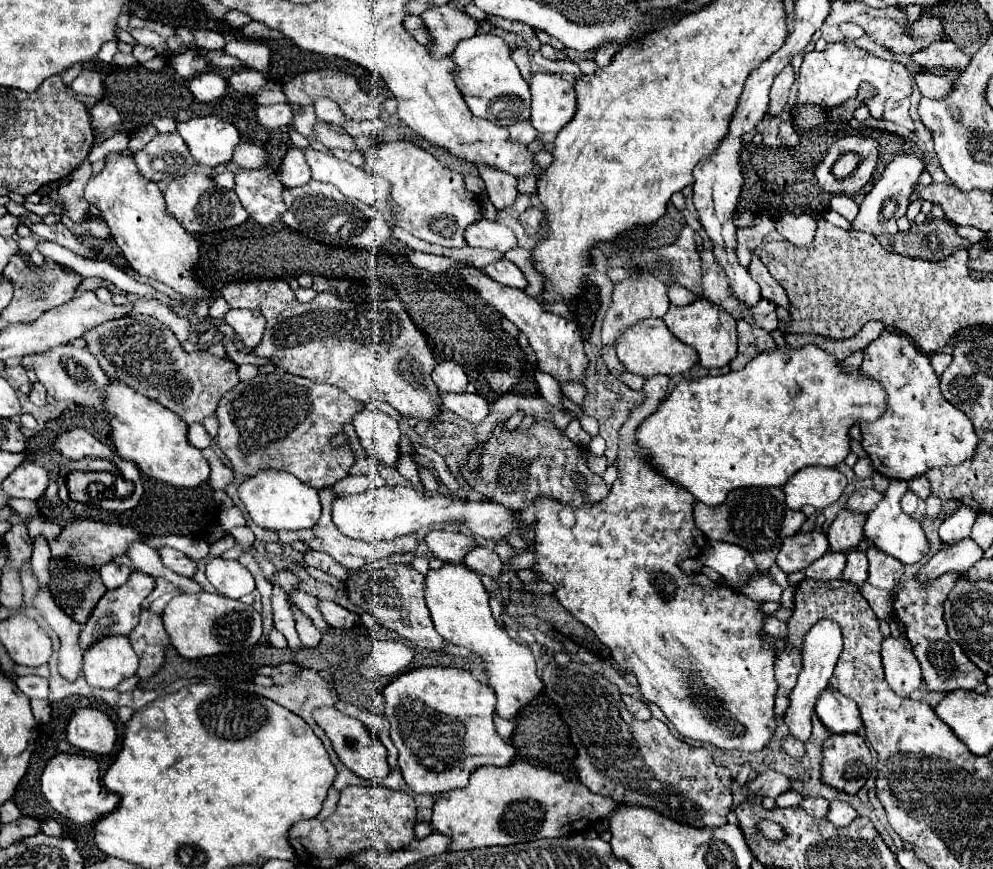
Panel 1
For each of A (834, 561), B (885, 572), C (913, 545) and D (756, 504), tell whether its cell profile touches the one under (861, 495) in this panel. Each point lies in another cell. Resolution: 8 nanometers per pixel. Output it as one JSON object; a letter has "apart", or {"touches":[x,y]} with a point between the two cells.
{"A":"apart","B":"apart","C":{"touches":[876,504]},"D":"apart"}

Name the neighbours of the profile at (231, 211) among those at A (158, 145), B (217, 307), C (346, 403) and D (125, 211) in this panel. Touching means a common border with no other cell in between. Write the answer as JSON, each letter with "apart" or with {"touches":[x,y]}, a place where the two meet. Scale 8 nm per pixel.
{"A":{"touches":[180,176]},"B":"apart","C":"apart","D":{"touches":[175,219]}}

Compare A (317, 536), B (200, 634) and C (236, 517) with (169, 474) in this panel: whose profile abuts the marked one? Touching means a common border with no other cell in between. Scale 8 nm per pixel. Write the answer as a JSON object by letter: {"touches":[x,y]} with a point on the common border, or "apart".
{"A":"apart","B":"apart","C":"apart"}

